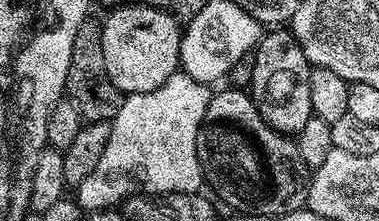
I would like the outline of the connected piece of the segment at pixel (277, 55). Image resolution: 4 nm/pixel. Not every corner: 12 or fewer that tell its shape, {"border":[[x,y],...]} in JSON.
{"border":[[291,30],[256,44],[250,98],[276,131],[313,119],[313,66]]}

